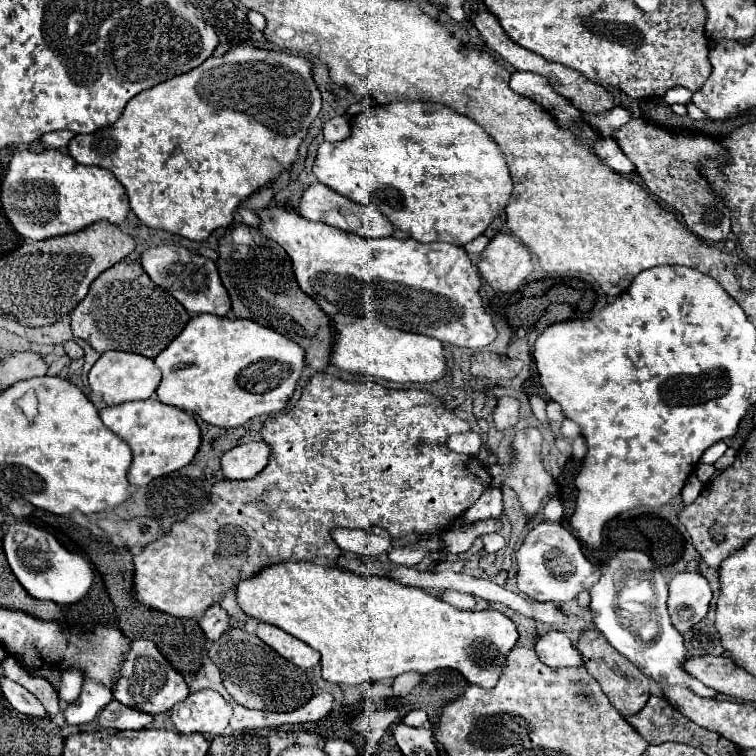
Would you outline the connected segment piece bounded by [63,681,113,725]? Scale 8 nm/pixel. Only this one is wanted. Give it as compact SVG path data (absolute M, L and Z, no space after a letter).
M83 681L83 691L79 695L79 701L69 705L63 711L63 717L67 725L83 725L91 723L97 713L113 699L111 689L99 685L97 681Z

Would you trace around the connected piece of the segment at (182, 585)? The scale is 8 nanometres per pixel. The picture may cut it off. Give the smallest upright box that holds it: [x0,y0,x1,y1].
[133,373,491,619]

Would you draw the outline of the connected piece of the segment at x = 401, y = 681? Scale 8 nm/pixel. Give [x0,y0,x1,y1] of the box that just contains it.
[393,673,421,697]

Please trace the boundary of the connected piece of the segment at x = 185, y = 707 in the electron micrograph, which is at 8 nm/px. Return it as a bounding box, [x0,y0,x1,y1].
[171,689,231,735]

